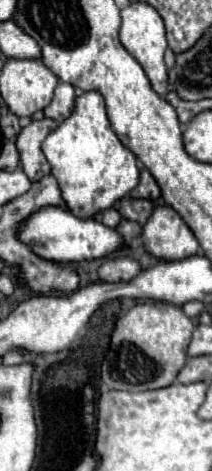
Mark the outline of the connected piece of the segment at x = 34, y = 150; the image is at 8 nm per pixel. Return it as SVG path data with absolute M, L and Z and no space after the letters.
M51 118L33 120L17 136L17 150L21 154L23 172L29 176L31 182L37 182L37 180L41 180L43 176L47 176L51 172L51 166L49 166L45 154L41 152L41 142L55 128L57 128L57 122L51 120Z

